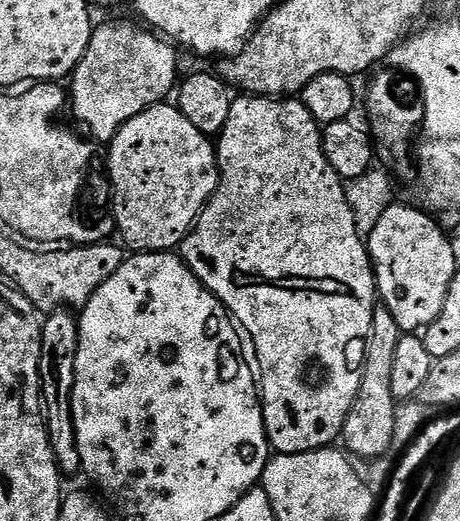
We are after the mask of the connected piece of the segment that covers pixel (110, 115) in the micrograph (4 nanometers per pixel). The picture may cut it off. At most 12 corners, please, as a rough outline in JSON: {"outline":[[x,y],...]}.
{"outline":[[131,22],[96,25],[69,110],[96,143],[160,105],[176,47]]}

